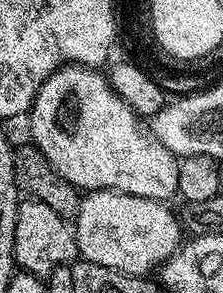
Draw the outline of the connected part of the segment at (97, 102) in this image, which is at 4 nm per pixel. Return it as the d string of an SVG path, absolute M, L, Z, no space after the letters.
M71 65L69 67L61 67L58 71L54 71L50 75L48 81L44 81L44 85L40 85L40 89L34 98L34 104L30 107L28 112L28 120L30 119L30 135L33 146L40 149L40 153L44 153L44 157L48 157L48 161L56 169L56 173L60 173L65 179L74 186L75 189L81 189L83 192L88 191L123 191L129 195L136 197L148 197L149 199L161 199L163 201L169 200L169 195L172 196L178 189L178 161L179 156L173 155L165 145L155 141L153 138L141 139L138 136L138 122L140 116L133 107L129 107L127 103L123 102L117 94L115 94L113 87L110 86L110 80L101 70L93 67L84 67L81 65Z

